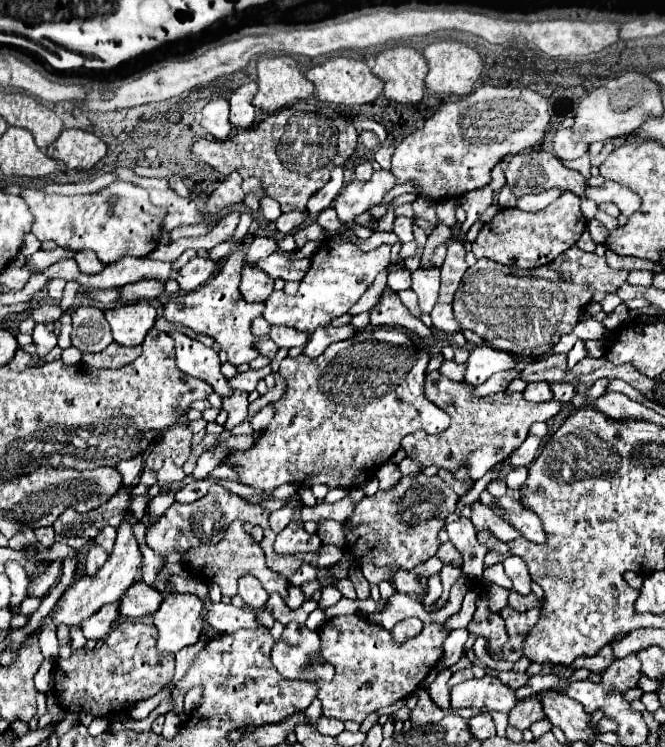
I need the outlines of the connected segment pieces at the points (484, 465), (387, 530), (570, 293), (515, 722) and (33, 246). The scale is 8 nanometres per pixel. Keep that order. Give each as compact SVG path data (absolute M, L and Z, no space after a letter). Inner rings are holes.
M440 371L426 375L426 397L450 415L450 427L438 435L414 431L402 439L402 449L406 449L406 455L422 465L434 463L448 471L456 469L460 461L468 461L468 469L472 469L474 481L478 481L488 469L492 469L496 461L510 457L528 437L532 423L548 421L562 409L562 403L554 397L544 403L530 403L522 397L522 393L494 393L486 397L474 397L470 393L470 385L450 381Z
M422 473L414 475L414 477L402 477L392 489L388 491L378 491L376 495L364 497L352 517L346 521L344 525L344 533L346 533L346 549L356 557L358 563L374 563L376 567L396 567L396 569L414 569L416 565L428 561L430 557L436 555L438 549L438 531L444 527L446 517L450 513L454 513L456 505L458 505L460 497L438 477L426 477Z
M568 249L556 261L538 269L514 269L500 265L492 259L478 259L472 265L454 295L454 313L462 329L478 333L490 347L512 353L518 361L550 351L562 335L570 333L580 317L586 313L588 303L596 291L614 293L628 277L626 269L610 269L604 257L596 253ZM506 325L512 327L506 339Z
M534 695L534 705L530 705L530 703L532 703L532 701L524 701L524 703L516 705L516 709L508 715L508 723L510 723L510 727L522 731L522 729L528 729L534 721L544 719L540 699ZM528 705L530 705L530 707L528 707Z
M26 233L24 235L22 245L20 251L24 254L25 259L28 259L28 257L38 251L41 247L41 243L32 233Z

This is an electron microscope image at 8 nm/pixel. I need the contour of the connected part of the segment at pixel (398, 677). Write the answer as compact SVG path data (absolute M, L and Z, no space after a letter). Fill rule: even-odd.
M342 615L342 617L328 619L320 627L318 635L322 641L320 643L322 659L328 661L336 669L334 679L330 683L318 683L318 699L322 701L324 715L336 717L342 721L352 719L352 721L362 723L366 719L366 715L370 715L372 711L388 707L388 705L400 701L402 697L406 699L416 691L416 687L424 681L424 677L440 663L440 659L444 655L442 643L450 635L450 629L446 627L446 623L428 623L422 627L422 631L416 637L408 639L406 643L396 643L392 637L392 631L388 631L376 623L364 621L358 615Z

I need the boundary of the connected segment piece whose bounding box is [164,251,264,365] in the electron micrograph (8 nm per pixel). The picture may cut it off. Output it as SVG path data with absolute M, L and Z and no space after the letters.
M238 251L230 253L224 267L214 275L212 281L202 285L196 291L184 293L184 295L174 295L166 305L164 305L164 317L174 323L174 325L186 325L194 329L196 333L206 333L210 335L220 347L228 353L228 361L232 365L242 365L242 363L252 363L258 357L256 337L250 333L250 323L254 317L262 315L264 303L248 303L240 297L238 291L238 281L240 281L240 271L244 267L244 259Z

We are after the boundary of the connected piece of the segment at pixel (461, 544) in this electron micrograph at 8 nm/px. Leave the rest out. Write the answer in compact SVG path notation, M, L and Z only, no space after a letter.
M460 517L454 523L448 523L446 531L450 535L450 541L462 553L462 559L464 559L462 569L464 569L464 573L468 577L482 577L484 557L486 557L486 553L490 549L488 549L488 545L478 541L474 523L470 519L466 519L466 517Z

